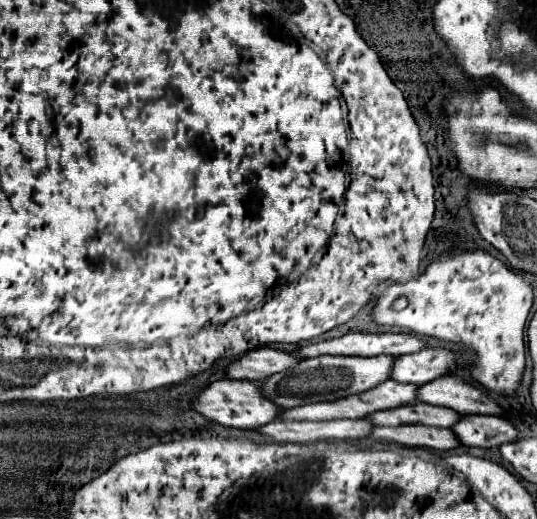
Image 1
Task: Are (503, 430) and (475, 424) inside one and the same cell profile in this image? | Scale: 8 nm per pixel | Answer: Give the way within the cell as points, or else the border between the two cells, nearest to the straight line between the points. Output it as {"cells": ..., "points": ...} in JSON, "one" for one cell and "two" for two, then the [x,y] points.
{"cells":"one","points":[[492,421]]}

